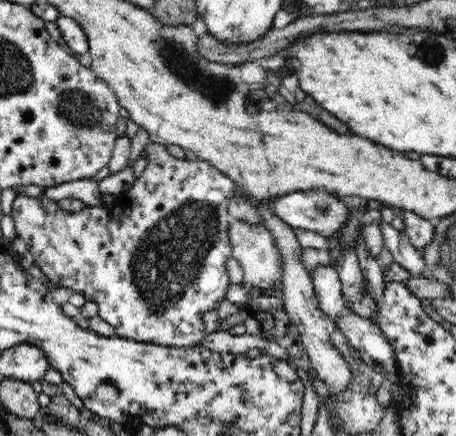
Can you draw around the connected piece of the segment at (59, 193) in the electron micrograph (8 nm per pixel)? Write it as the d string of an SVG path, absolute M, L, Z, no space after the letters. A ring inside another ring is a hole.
M93 178L70 181L56 187L46 188L41 196L48 200L54 200L56 203L62 199L74 198L81 200L86 206L108 207L102 201L99 185Z

